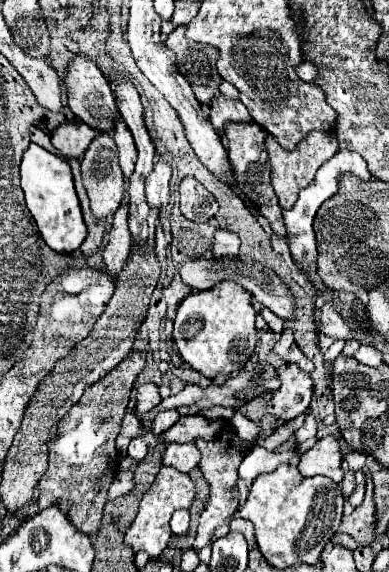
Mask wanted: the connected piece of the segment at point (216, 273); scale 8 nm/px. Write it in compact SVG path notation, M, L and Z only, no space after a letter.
M223 256L223 258L211 258L211 260L201 258L201 260L191 260L191 262L181 262L179 274L181 274L183 284L189 286L191 290L207 290L223 280L233 280L233 282L241 284L247 292L251 292L265 308L269 308L279 318L295 320L297 302L295 302L293 294L289 292L289 288L285 286L285 282L271 268L265 268L263 264L251 260L249 256Z

